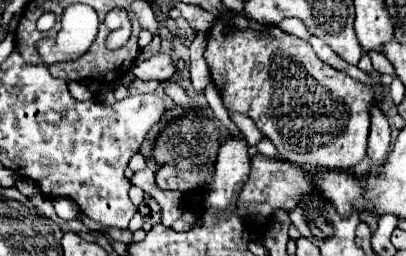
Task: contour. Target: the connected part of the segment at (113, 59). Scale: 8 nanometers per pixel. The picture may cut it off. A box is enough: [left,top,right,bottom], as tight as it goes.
[51,17,143,83]

